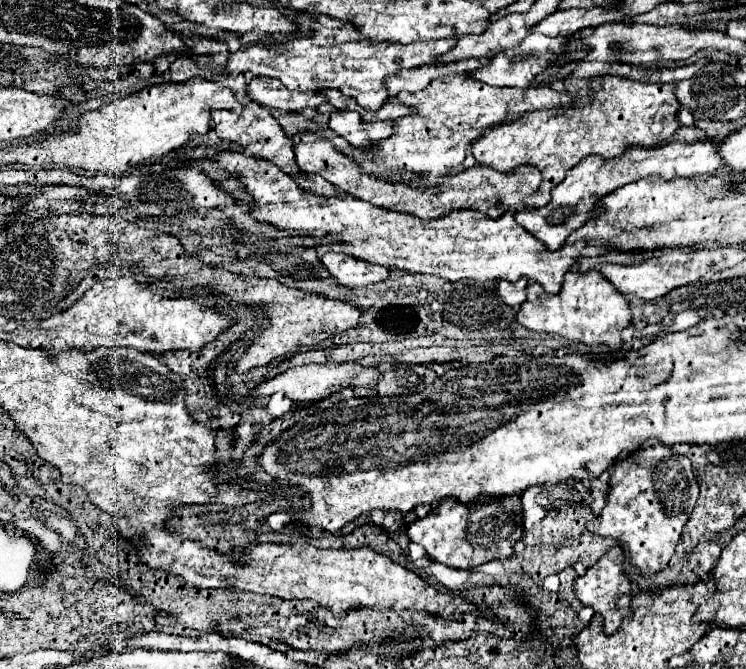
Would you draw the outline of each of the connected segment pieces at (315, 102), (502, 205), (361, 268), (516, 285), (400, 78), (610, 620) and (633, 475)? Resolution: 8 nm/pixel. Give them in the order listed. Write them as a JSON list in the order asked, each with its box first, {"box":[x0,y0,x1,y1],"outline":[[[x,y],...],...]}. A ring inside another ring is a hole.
[{"box":[247,76,325,112],"outline":[[[257,76],[247,84],[247,96],[267,108],[279,108],[287,112],[299,112],[303,108],[315,108],[325,102],[321,92],[291,92],[277,78]]]},{"box":[295,132,541,218],"outline":[[[305,132],[295,136],[295,158],[303,172],[307,174],[321,174],[325,180],[341,188],[343,192],[371,202],[375,206],[385,206],[389,210],[415,214],[419,218],[437,218],[445,216],[451,210],[473,209],[483,212],[489,218],[499,218],[505,212],[523,210],[525,198],[533,196],[541,184],[541,172],[533,168],[531,164],[515,168],[513,172],[497,172],[493,168],[483,168],[481,164],[463,170],[461,174],[445,178],[444,181],[433,188],[409,188],[404,182],[391,182],[383,178],[373,178],[369,174],[363,174],[357,170],[355,162],[347,156],[343,156],[327,138],[317,136],[313,132]]]},{"box":[321,252,389,288],"outline":[[[327,252],[321,256],[321,262],[331,272],[331,276],[347,288],[365,288],[365,286],[377,284],[389,276],[387,268],[381,268],[379,264],[369,264],[369,262],[357,260],[347,254]]]},{"box":[497,278,527,308],"outline":[[[521,278],[517,282],[499,280],[497,294],[501,296],[501,300],[505,300],[505,304],[517,308],[517,306],[521,306],[525,302],[525,286],[527,286],[527,280],[525,278]]]},{"box":[385,64,449,98],"outline":[[[443,64],[411,68],[411,70],[399,72],[397,76],[389,76],[389,80],[385,80],[385,88],[389,92],[389,98],[395,98],[401,90],[407,90],[407,92],[423,90],[429,86],[431,80],[445,74],[449,74],[449,66],[443,66]]]},{"box":[573,546,631,634],"outline":[[[613,546],[609,552],[605,552],[597,564],[593,564],[583,576],[575,578],[573,582],[573,592],[575,596],[581,600],[583,606],[591,606],[597,614],[603,616],[603,630],[607,634],[617,632],[617,628],[621,626],[621,622],[629,616],[629,602],[631,602],[631,586],[629,586],[629,578],[623,574],[623,548],[621,546]]]},{"box":[587,444,699,578],"outline":[[[663,444],[639,448],[615,464],[607,504],[605,504],[603,512],[597,516],[597,520],[587,524],[587,530],[593,534],[599,534],[599,536],[605,536],[605,538],[607,536],[615,538],[617,542],[627,546],[631,564],[635,568],[639,568],[643,578],[651,578],[657,572],[667,568],[667,564],[673,556],[673,550],[681,538],[681,530],[687,524],[687,520],[695,508],[697,496],[699,496],[699,486],[697,486],[693,468],[691,468],[691,460],[687,456],[677,456]]]}]

